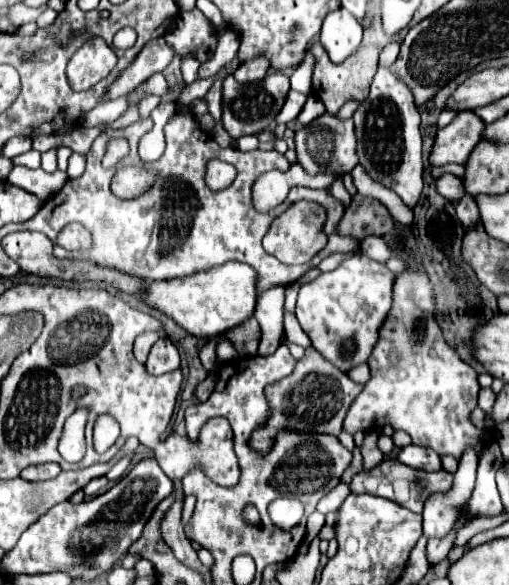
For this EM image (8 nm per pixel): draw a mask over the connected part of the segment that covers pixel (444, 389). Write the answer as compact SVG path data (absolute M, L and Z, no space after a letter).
M395 221L393 231L389 233L393 243L405 251L403 263L405 271L401 271L395 277L393 283L393 305L391 311L385 319L385 323L379 329L379 339L373 347L373 353L369 357L369 367L371 367L371 379L365 383L365 389L357 395L357 399L351 403L347 417L345 417L345 431L355 435L357 431L371 431L373 427L383 427L391 425L395 431L405 431L413 439L415 445L421 447L431 447L439 455L449 453L455 455L457 459L461 457L463 449L467 445L475 447L477 451L483 449L487 441L493 439L491 433L475 429L469 423L469 413L475 409L475 397L479 395L479 381L477 381L477 371L461 359L459 351L447 343L443 337L443 331L439 327L439 311L435 307L435 295L433 295L433 283L429 281L429 275L425 271L417 237L411 225L403 225Z

